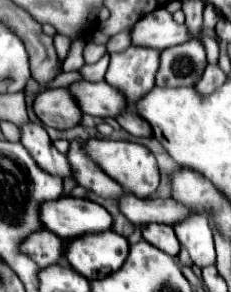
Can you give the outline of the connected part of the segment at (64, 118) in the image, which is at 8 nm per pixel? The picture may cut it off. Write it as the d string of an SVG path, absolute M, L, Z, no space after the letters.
M67 87L47 89L35 99L35 113L47 127L71 129L81 123L83 111Z

